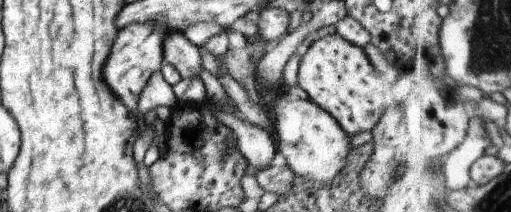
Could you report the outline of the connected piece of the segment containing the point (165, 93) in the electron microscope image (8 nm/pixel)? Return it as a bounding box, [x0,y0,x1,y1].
[137,70,177,116]

